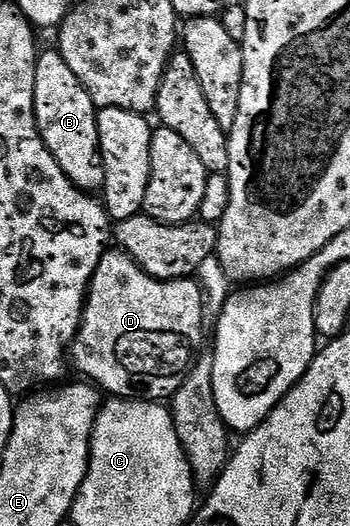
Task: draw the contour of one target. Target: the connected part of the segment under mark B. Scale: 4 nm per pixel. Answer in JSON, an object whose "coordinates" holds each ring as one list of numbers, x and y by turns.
{"coordinates":[[56,49,43,50,36,65,34,90,34,116,40,137,56,159,62,172,87,193,94,193,105,184,106,174,102,164,98,112,92,97,80,85,76,73,68,69,68,61]]}

